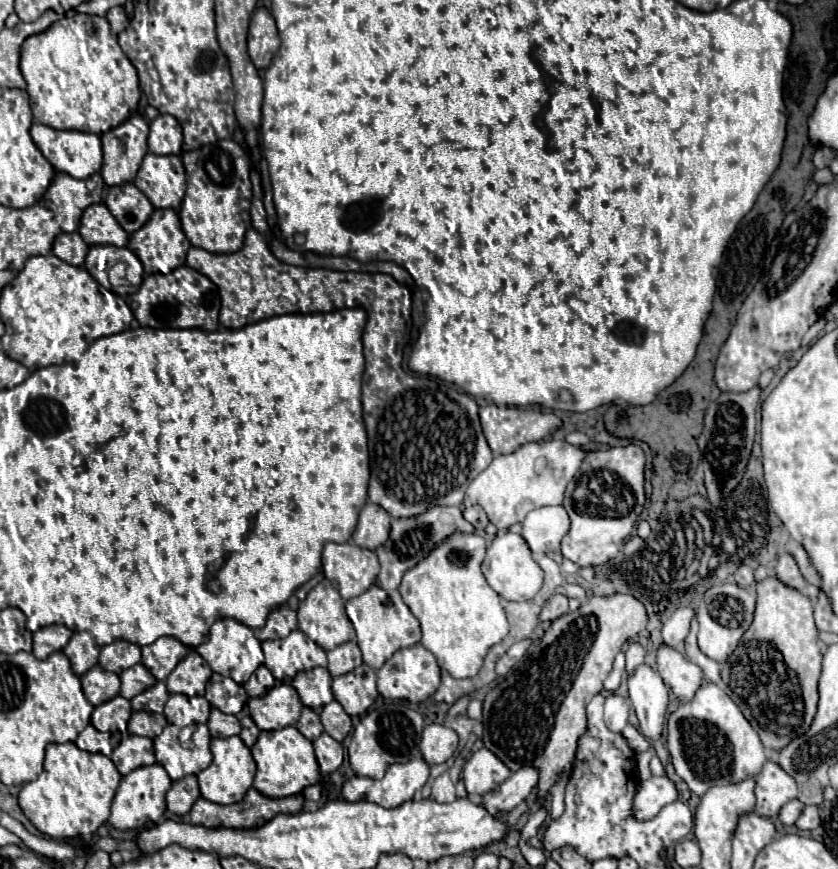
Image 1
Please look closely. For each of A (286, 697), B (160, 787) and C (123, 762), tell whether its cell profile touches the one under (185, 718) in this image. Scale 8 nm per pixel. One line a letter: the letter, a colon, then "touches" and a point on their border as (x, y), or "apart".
A: apart
B: apart
C: apart

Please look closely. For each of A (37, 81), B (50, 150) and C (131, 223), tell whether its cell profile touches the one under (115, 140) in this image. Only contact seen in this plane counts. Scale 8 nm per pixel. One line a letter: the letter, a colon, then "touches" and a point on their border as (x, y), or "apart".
A: touches (120, 124)
B: touches (102, 153)
C: touches (120, 184)

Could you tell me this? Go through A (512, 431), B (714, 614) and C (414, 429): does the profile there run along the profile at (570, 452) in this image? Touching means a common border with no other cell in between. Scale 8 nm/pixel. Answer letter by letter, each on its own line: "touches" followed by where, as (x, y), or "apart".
A: touches (523, 444)
B: apart
C: touches (475, 477)

